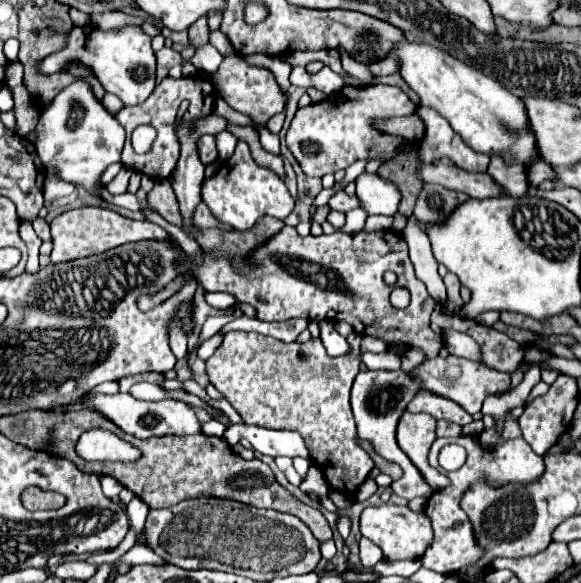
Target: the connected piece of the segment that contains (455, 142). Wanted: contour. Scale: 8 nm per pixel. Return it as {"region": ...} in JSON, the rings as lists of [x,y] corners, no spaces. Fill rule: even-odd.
{"region":[[[420,106],[416,110],[420,118],[426,118],[426,136],[420,142],[422,164],[430,164],[438,158],[450,158],[456,166],[468,172],[486,172],[490,158],[486,154],[474,152],[462,138],[448,126],[436,110]]]}

